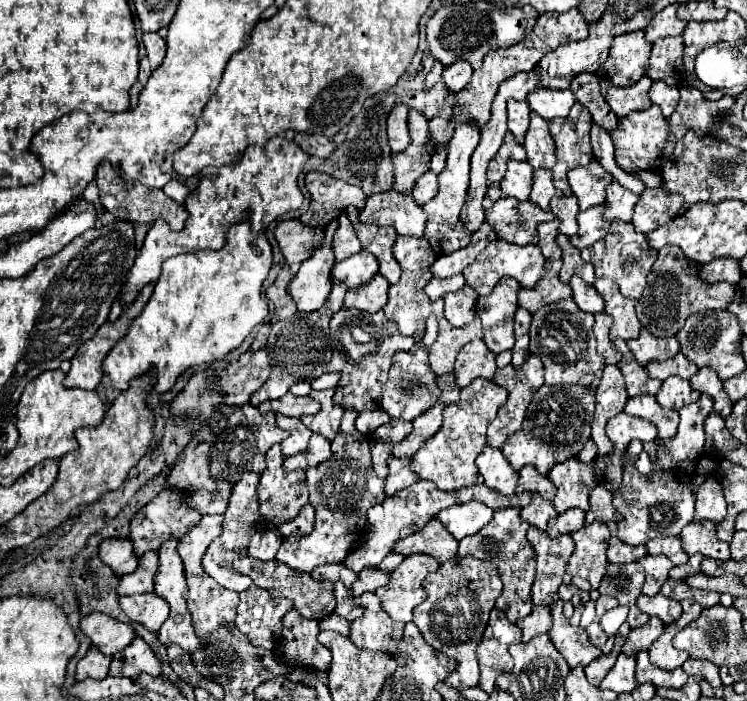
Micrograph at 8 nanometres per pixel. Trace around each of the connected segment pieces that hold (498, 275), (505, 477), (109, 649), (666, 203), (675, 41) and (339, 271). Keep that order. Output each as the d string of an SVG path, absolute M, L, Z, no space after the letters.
M494 239L480 255L478 259L464 269L464 277L466 283L478 293L478 295L488 295L492 293L494 285L502 279L502 277L514 277L522 287L532 289L532 285L536 285L536 281L540 281L540 277L544 275L544 257L540 253L538 245L512 245L504 239Z
M486 445L476 459L476 465L480 469L480 475L484 477L484 485L500 491L502 495L514 495L518 471L512 471L500 449Z
M104 613L86 615L80 621L80 631L104 653L114 655L134 639L134 629Z
M662 187L646 189L634 207L632 225L636 227L638 233L650 233L656 227L674 219L680 205L682 205L682 199L678 195L668 197Z
M664 37L654 43L652 57L650 57L650 69L648 77L652 81L664 81L668 85L680 85L682 81L682 55L684 55L684 43L680 37Z
M360 251L340 263L334 265L332 269L332 281L340 281L348 287L348 291L352 289L360 289L364 283L372 281L372 277L378 273L378 261L376 257L372 257L366 251Z

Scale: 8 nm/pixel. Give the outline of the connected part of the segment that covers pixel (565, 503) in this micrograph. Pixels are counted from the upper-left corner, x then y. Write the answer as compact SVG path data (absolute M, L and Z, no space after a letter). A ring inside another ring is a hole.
M576 457L554 465L548 473L548 479L556 485L558 493L554 497L554 507L558 513L564 513L570 507L580 507L588 511L588 495L596 487L596 475L592 463L582 463Z

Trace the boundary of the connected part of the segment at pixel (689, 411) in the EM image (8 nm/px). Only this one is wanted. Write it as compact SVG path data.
M702 395L698 401L694 401L692 405L684 405L680 409L680 425L678 425L678 433L670 439L670 441L660 441L656 439L658 443L662 443L666 449L660 449L658 453L658 463L654 465L654 469L662 469L662 471L668 471L668 469L674 469L674 465L678 461L684 461L684 459L698 459L700 453L704 451L704 421L708 417L708 413L712 411L712 397L708 395Z

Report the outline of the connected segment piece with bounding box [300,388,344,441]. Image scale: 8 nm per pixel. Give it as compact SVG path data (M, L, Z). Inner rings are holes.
M334 388L316 391L312 390L310 396L318 401L322 401L322 407L316 415L310 417L300 417L300 421L314 433L320 433L322 437L326 437L328 441L332 441L338 433L340 427L340 419L344 415L344 409L340 405L336 405L333 400L335 393Z

